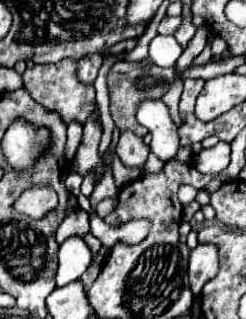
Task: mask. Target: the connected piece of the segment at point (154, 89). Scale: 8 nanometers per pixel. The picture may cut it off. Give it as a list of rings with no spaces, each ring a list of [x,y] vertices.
[[[150,59],[144,61],[136,61],[136,63],[128,63],[128,61],[118,61],[112,67],[112,73],[108,75],[108,87],[110,87],[110,111],[114,117],[114,123],[120,131],[132,131],[138,137],[144,137],[148,133],[146,127],[142,127],[136,121],[136,109],[142,103],[142,99],[158,99],[164,95],[164,83],[166,83],[166,91],[172,83],[172,79],[178,75],[178,71],[174,67],[168,69],[158,69]]]

